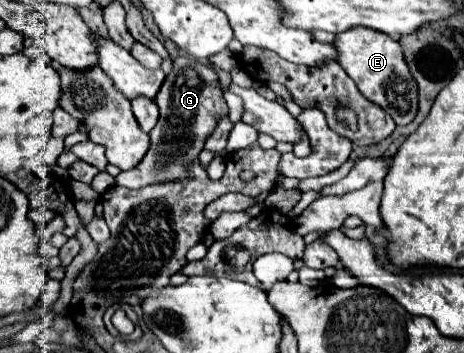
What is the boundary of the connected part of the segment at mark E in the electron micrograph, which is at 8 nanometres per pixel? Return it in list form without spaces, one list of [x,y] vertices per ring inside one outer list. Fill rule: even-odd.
[[[354,27],[352,31],[340,33],[334,47],[338,49],[338,63],[354,79],[360,93],[368,101],[388,111],[388,115],[394,119],[396,125],[408,125],[414,121],[418,113],[416,81],[412,79],[412,73],[404,63],[404,53],[396,39],[372,29]]]

